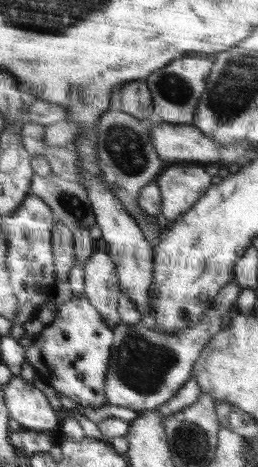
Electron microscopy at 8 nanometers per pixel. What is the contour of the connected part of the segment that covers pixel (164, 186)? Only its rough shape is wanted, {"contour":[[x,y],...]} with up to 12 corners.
{"contour":[[202,165],[158,175],[162,215],[171,223],[204,195]]}

